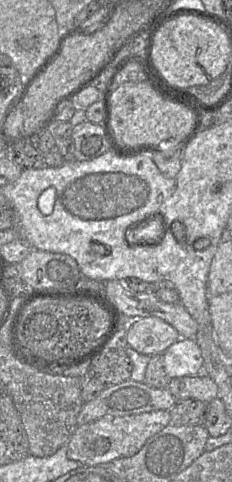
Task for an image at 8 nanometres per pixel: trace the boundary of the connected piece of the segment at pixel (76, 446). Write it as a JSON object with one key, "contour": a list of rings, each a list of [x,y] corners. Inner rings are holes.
{"contour":[[[156,410],[130,416],[103,416],[77,425],[67,442],[67,456],[83,465],[106,464],[138,453],[149,438],[170,425],[169,410]]]}

